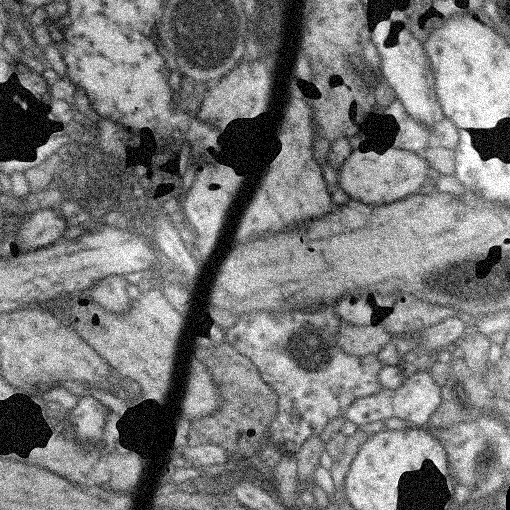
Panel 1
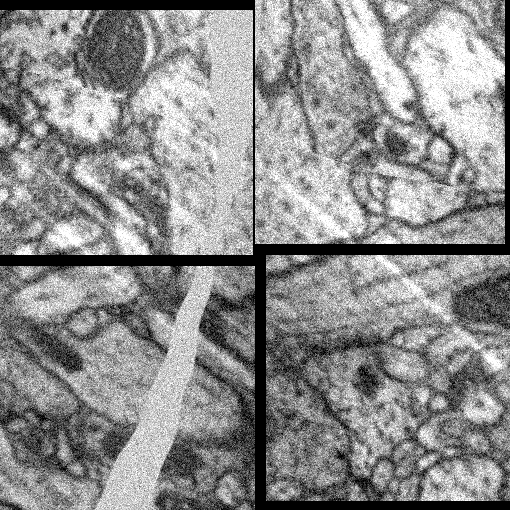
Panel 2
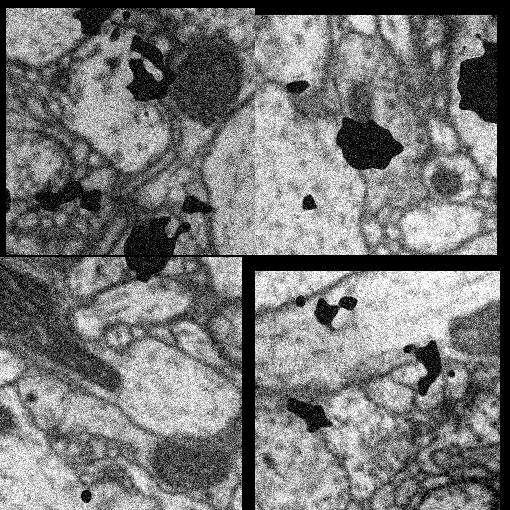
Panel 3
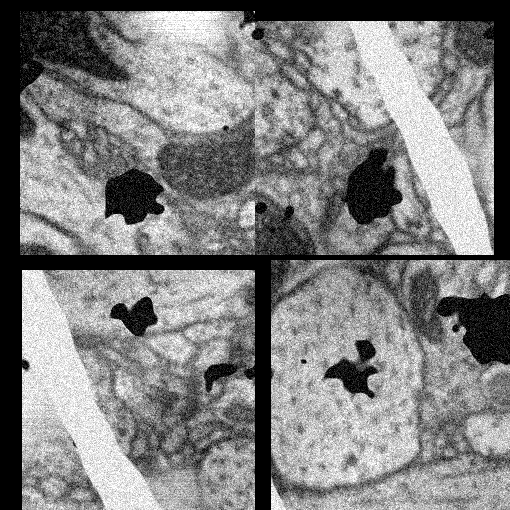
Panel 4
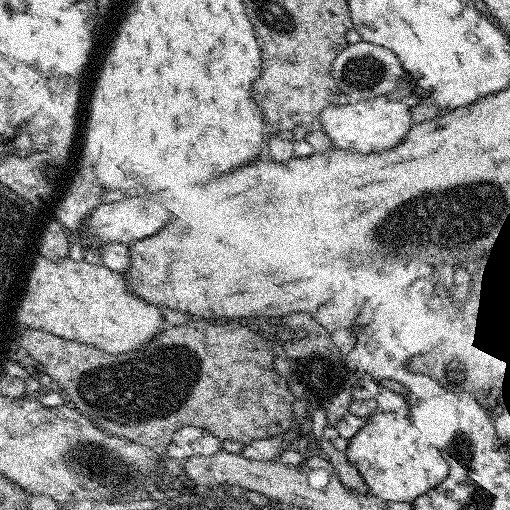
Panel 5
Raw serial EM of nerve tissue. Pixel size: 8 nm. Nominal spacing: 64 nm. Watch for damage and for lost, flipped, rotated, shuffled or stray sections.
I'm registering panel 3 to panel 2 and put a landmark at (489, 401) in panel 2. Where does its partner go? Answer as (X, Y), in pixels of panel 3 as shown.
(487, 427)

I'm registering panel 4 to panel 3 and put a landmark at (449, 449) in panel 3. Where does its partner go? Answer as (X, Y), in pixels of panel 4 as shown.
(237, 405)

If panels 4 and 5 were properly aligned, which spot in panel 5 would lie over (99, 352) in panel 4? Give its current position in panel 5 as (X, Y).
(248, 330)

